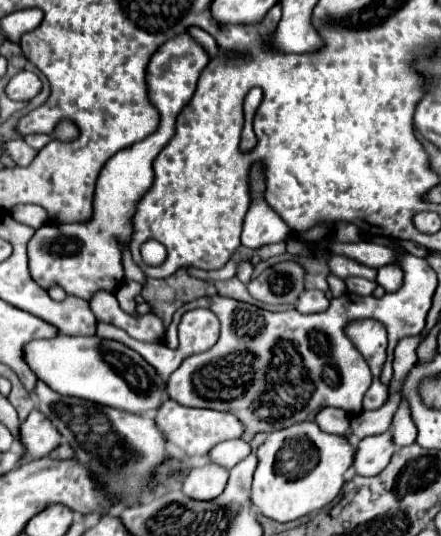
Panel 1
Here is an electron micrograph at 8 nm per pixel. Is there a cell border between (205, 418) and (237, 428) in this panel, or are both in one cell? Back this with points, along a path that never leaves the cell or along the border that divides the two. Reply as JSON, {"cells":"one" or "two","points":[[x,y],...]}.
{"cells":"one","points":[[221,428]]}

